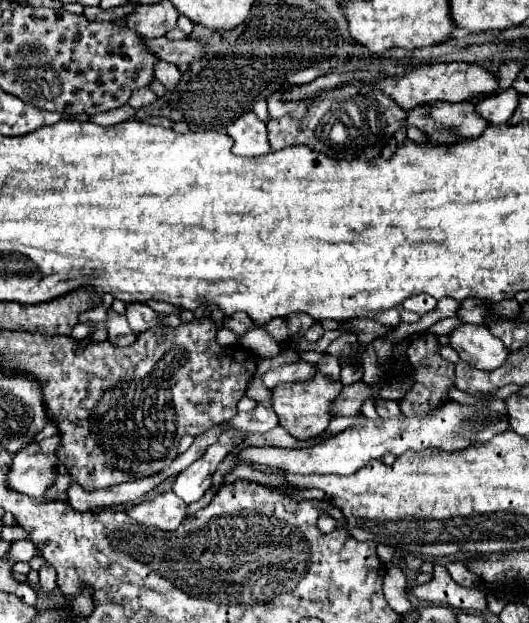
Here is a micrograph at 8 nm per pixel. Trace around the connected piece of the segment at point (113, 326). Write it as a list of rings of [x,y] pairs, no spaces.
[[[110,311],[110,317],[106,321],[106,329],[108,329],[110,343],[114,343],[114,345],[126,347],[126,345],[132,345],[136,341],[136,333],[130,331],[124,315],[116,315],[114,311]]]

